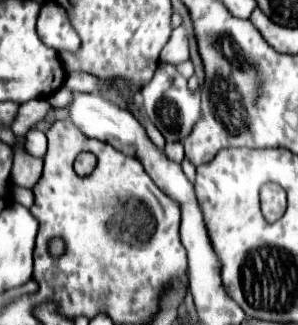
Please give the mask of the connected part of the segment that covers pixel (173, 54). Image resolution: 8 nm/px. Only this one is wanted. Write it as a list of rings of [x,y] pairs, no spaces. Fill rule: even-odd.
[[[184,25],[176,27],[172,31],[172,37],[168,41],[168,45],[164,47],[160,59],[168,61],[168,63],[184,63],[186,59],[190,59],[190,49],[188,49],[188,31],[184,29]]]

